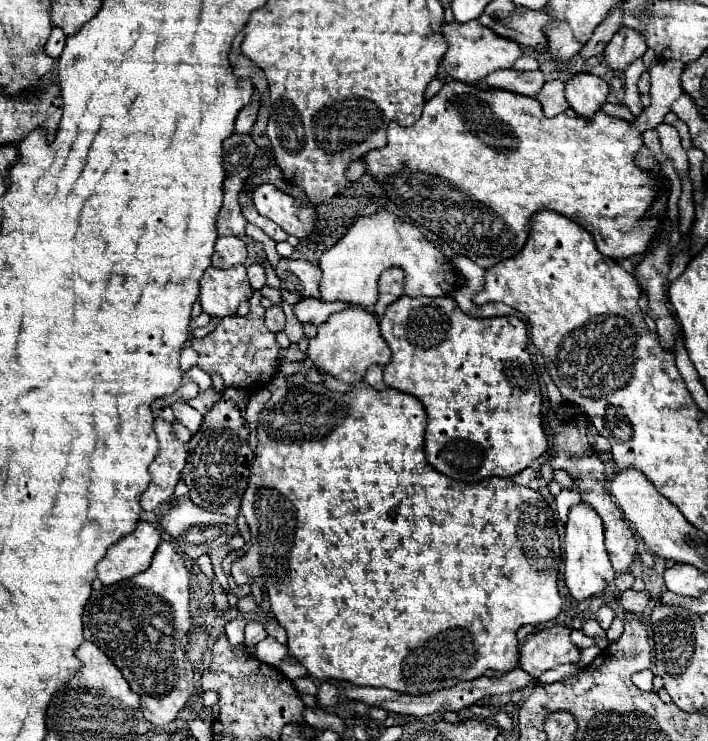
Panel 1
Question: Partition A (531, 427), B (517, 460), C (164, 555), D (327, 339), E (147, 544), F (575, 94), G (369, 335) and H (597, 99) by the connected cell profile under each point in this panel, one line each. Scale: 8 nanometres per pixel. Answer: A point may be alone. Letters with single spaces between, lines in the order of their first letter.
A B
C
D G
E
F H

